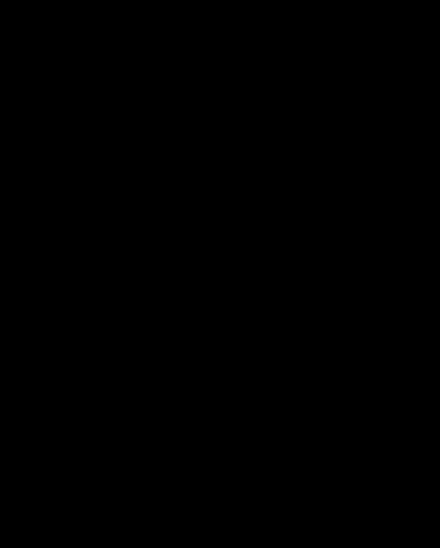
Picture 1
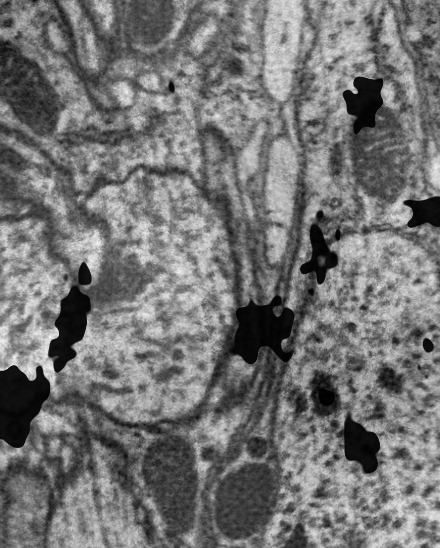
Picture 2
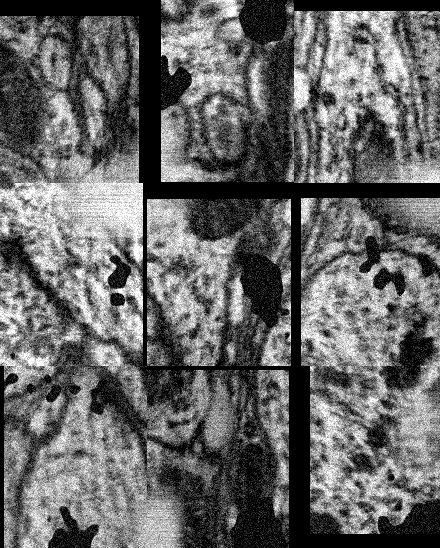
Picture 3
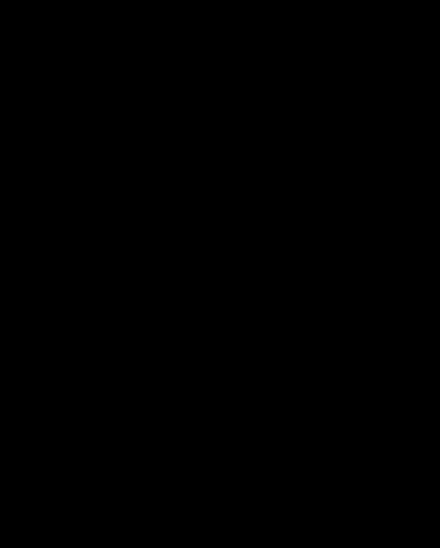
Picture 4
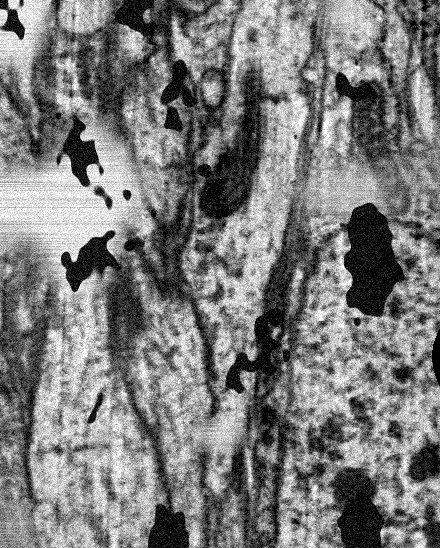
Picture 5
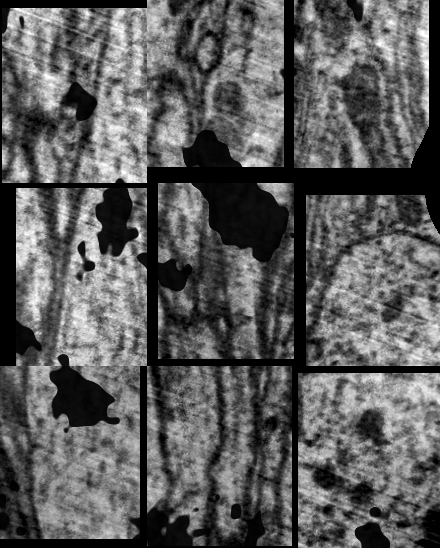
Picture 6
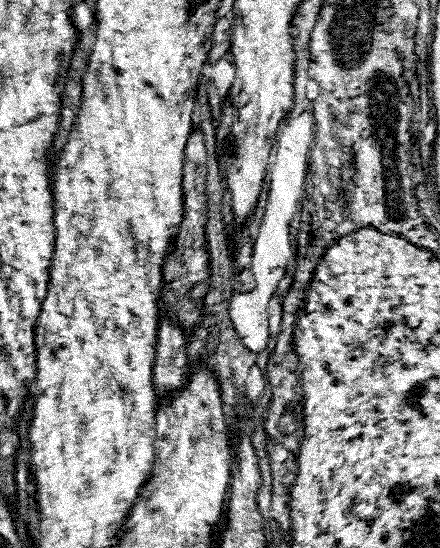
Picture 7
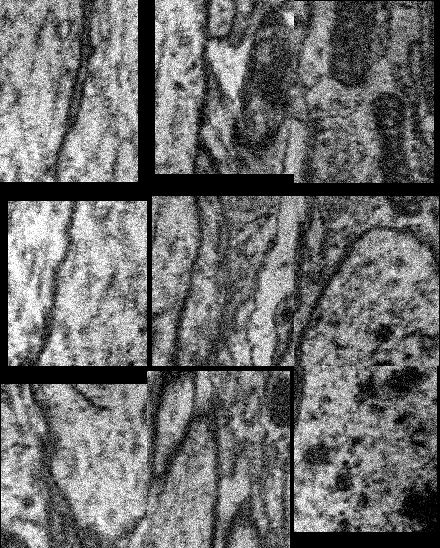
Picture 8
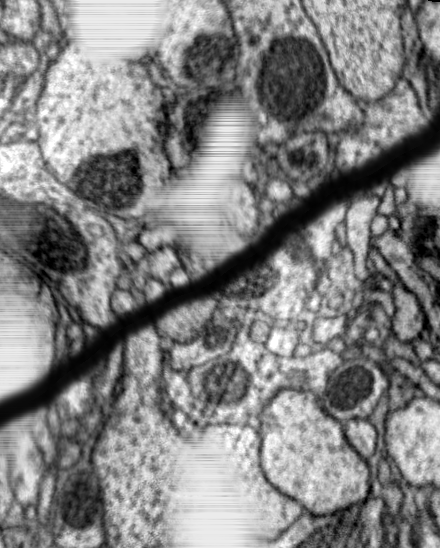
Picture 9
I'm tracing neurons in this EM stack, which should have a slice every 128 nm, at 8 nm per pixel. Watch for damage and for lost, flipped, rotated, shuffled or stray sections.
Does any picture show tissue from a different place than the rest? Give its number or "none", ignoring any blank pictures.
9

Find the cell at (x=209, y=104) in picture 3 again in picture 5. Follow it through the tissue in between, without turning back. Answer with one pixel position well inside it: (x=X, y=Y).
(x=212, y=87)

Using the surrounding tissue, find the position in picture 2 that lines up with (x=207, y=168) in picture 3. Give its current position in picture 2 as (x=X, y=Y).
(x=198, y=165)

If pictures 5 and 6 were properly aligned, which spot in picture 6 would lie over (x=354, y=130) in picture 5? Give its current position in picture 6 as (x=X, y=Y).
(x=342, y=114)

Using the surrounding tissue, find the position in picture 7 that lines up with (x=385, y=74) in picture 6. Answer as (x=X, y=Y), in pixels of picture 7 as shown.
(x=404, y=78)

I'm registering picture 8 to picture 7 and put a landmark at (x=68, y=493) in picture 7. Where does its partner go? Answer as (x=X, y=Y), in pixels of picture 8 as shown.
(x=79, y=504)

